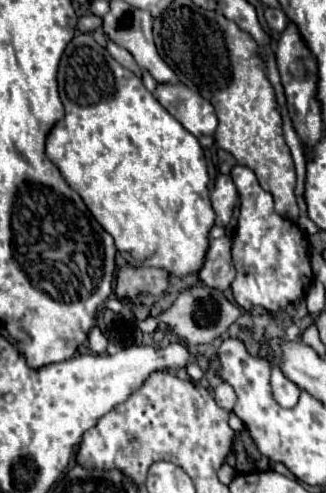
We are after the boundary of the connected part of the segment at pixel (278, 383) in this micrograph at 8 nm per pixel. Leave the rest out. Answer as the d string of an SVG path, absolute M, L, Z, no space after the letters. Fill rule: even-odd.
M274 363L272 365L272 393L274 393L274 399L282 405L282 407L294 407L298 403L298 397L302 393L302 389L292 383L284 373L282 373L282 367L280 363Z

